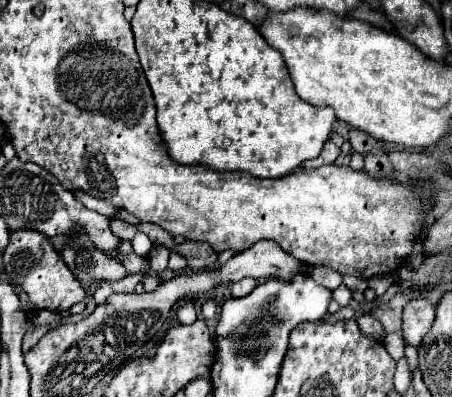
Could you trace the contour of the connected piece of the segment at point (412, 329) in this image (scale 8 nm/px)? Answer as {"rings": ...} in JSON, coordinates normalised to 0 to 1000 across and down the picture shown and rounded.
{"rings":[[[914,753],[892,778],[892,854],[923,874],[962,809],[962,768],[945,753]]]}

